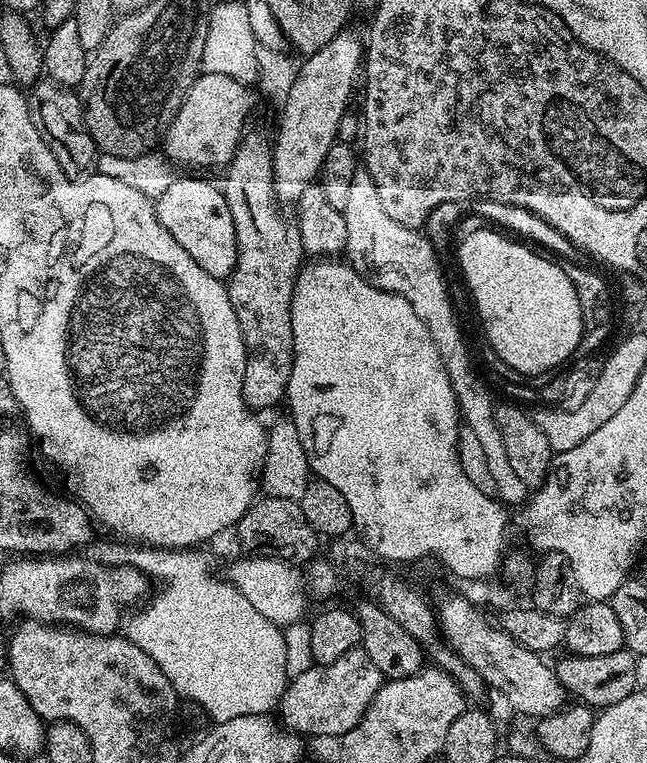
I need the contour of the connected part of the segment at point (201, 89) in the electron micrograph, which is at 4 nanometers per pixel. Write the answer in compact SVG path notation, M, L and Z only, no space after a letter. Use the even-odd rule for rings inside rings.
M204 72L197 76L190 86L178 114L168 124L168 130L162 137L162 152L173 165L189 164L189 169L216 168L226 166L232 161L236 147L246 135L244 127L248 124L248 115L256 104L256 96L249 85L238 82L234 78L226 78L226 74L210 74Z

